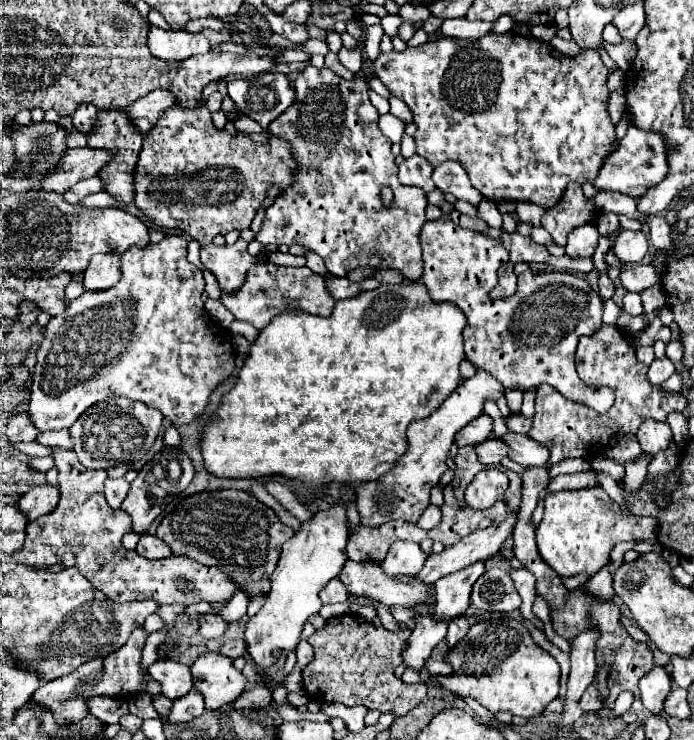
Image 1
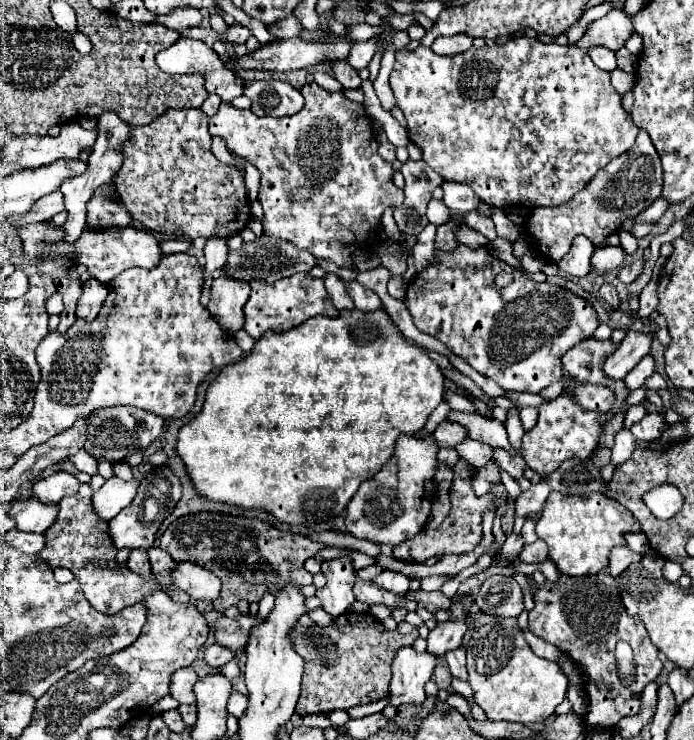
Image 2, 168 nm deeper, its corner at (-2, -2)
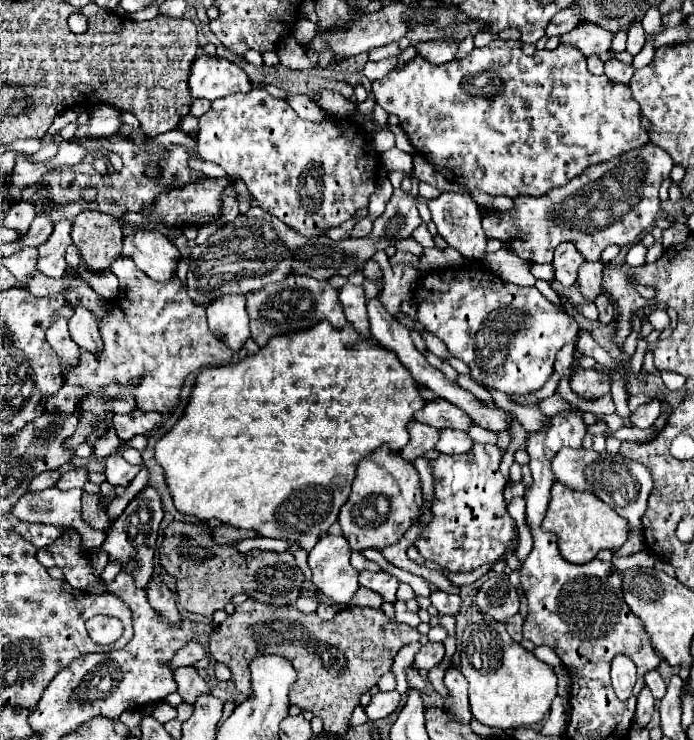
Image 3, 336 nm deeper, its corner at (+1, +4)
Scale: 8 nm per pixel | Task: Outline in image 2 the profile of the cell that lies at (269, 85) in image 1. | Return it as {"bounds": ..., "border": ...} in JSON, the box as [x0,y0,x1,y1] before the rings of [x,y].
{"bounds":[245,79,303,117],"border":[[[269,79],[253,81],[245,85],[245,93],[251,99],[251,111],[259,117],[285,117],[303,109],[303,95],[289,83]]]}

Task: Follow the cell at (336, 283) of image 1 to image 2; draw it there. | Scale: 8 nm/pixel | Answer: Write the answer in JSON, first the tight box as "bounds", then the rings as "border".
{"bounds":[347,281,383,311],"border":[[[349,281],[347,283],[347,291],[349,291],[349,297],[353,299],[355,307],[361,309],[361,311],[373,311],[373,309],[379,309],[383,307],[381,299],[367,287],[363,287],[361,283],[357,281]]]}

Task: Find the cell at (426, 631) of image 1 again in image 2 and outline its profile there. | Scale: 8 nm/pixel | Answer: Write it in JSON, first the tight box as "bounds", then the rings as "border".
{"bounds":[391,647,437,705],"border":[[[403,647],[393,659],[393,679],[391,679],[391,705],[403,703],[423,703],[425,701],[425,683],[433,675],[437,657],[429,651],[417,653],[413,647]]]}

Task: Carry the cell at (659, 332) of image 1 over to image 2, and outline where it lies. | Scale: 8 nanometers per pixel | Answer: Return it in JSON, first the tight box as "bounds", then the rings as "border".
{"bounds":[605,331,655,379],"border":[[[627,331],[617,351],[605,361],[605,375],[613,379],[623,379],[641,361],[641,357],[649,353],[653,339],[655,339],[653,333]]]}

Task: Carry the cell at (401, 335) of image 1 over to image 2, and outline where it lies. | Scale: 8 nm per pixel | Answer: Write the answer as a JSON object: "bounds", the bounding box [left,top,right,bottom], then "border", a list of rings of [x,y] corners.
{"bounds":[177,307,445,525],"border":[[[383,307],[377,311],[357,311],[357,309],[339,311],[339,317],[333,319],[317,315],[289,331],[281,331],[281,335],[277,335],[275,331],[267,331],[259,341],[255,341],[253,351],[243,361],[223,367],[215,383],[211,383],[205,393],[205,405],[201,413],[179,429],[177,453],[187,465],[187,473],[193,479],[199,495],[213,501],[239,505],[243,509],[263,509],[275,515],[279,521],[287,521],[291,525],[309,525],[313,521],[325,521],[329,515],[339,515],[347,507],[359,485],[365,479],[371,479],[377,471],[381,471],[383,463],[391,459],[397,437],[401,433],[413,435],[425,427],[433,409],[443,401],[443,395],[445,395],[443,369],[415,341],[407,339],[397,329],[395,321]]]}

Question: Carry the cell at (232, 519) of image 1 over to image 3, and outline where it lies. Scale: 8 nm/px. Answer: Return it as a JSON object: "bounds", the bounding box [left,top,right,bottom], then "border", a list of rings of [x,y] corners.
{"bounds":[160,523,304,617],"border":[[[170,523],[166,527],[160,547],[160,563],[164,571],[176,579],[178,603],[186,611],[206,617],[218,609],[224,609],[226,603],[238,593],[246,593],[248,597],[272,607],[292,605],[296,603],[304,581],[304,573],[296,565],[292,553],[254,549],[242,555],[234,549],[234,545],[214,543],[206,529],[194,523]]]}

